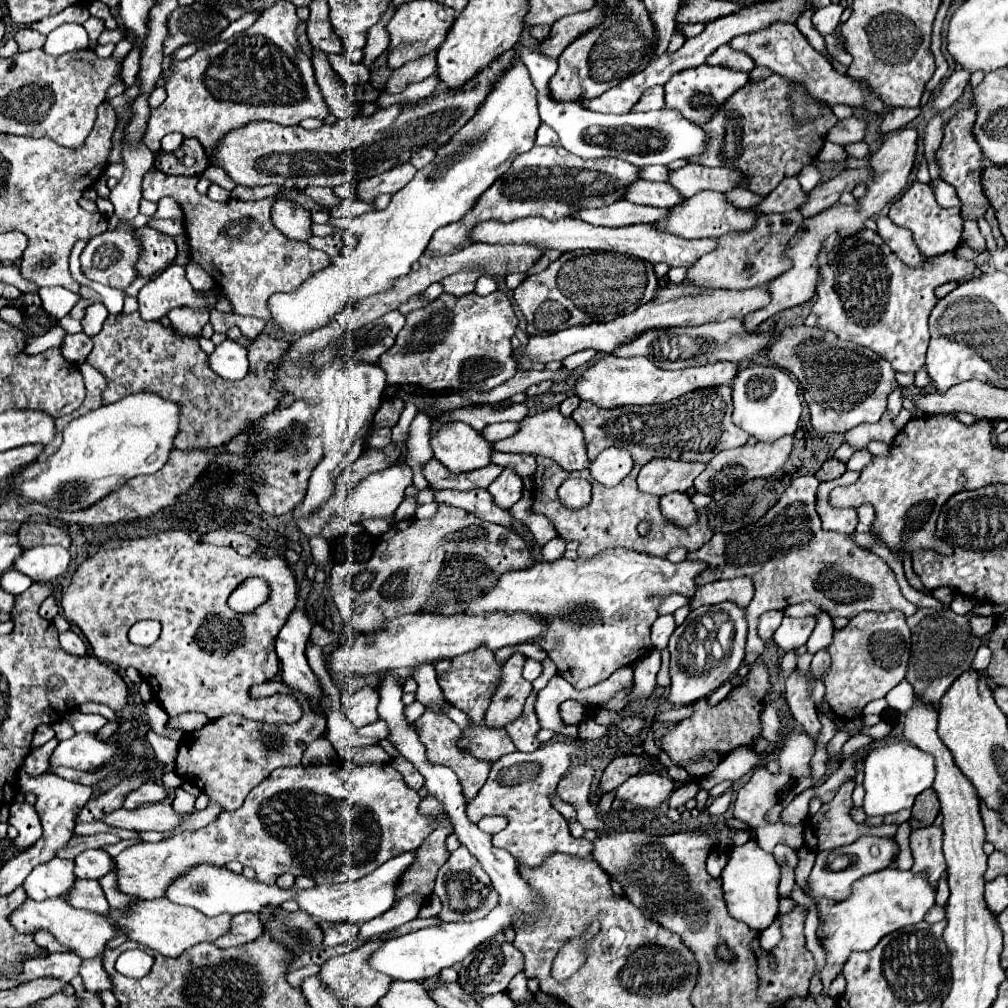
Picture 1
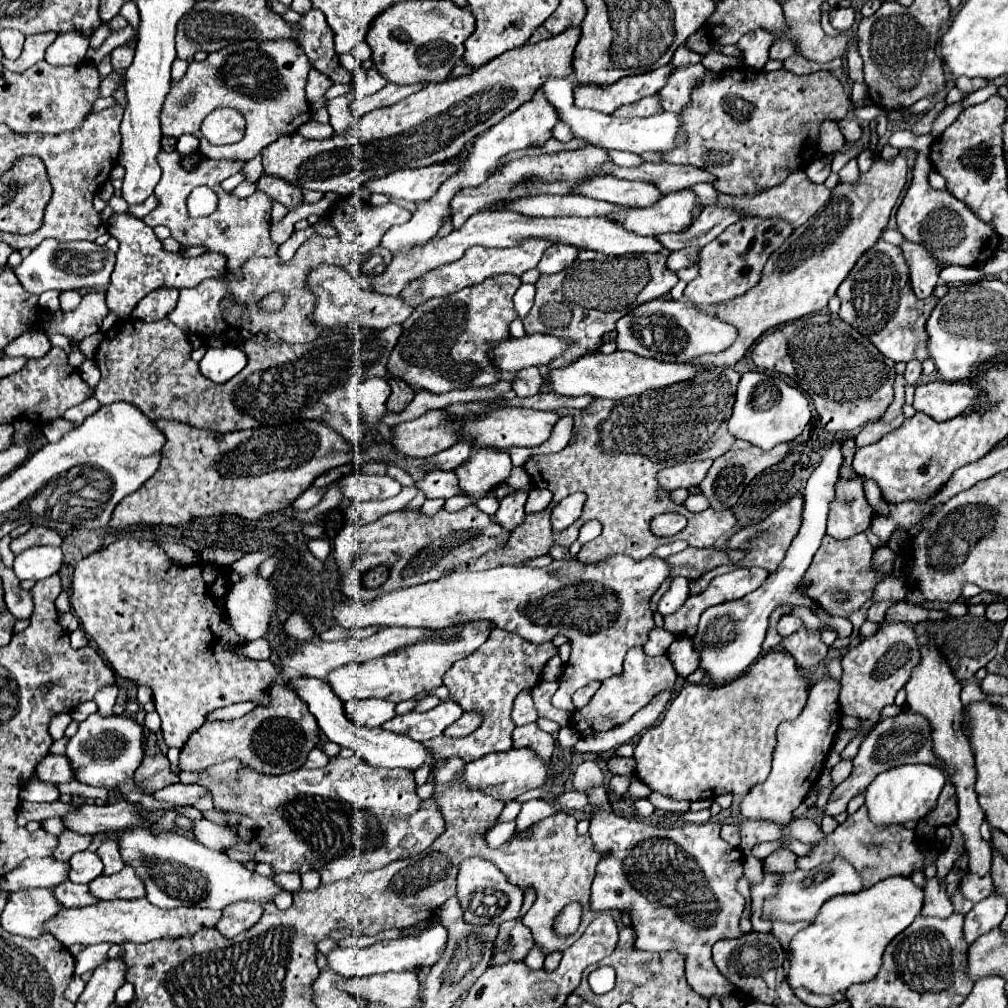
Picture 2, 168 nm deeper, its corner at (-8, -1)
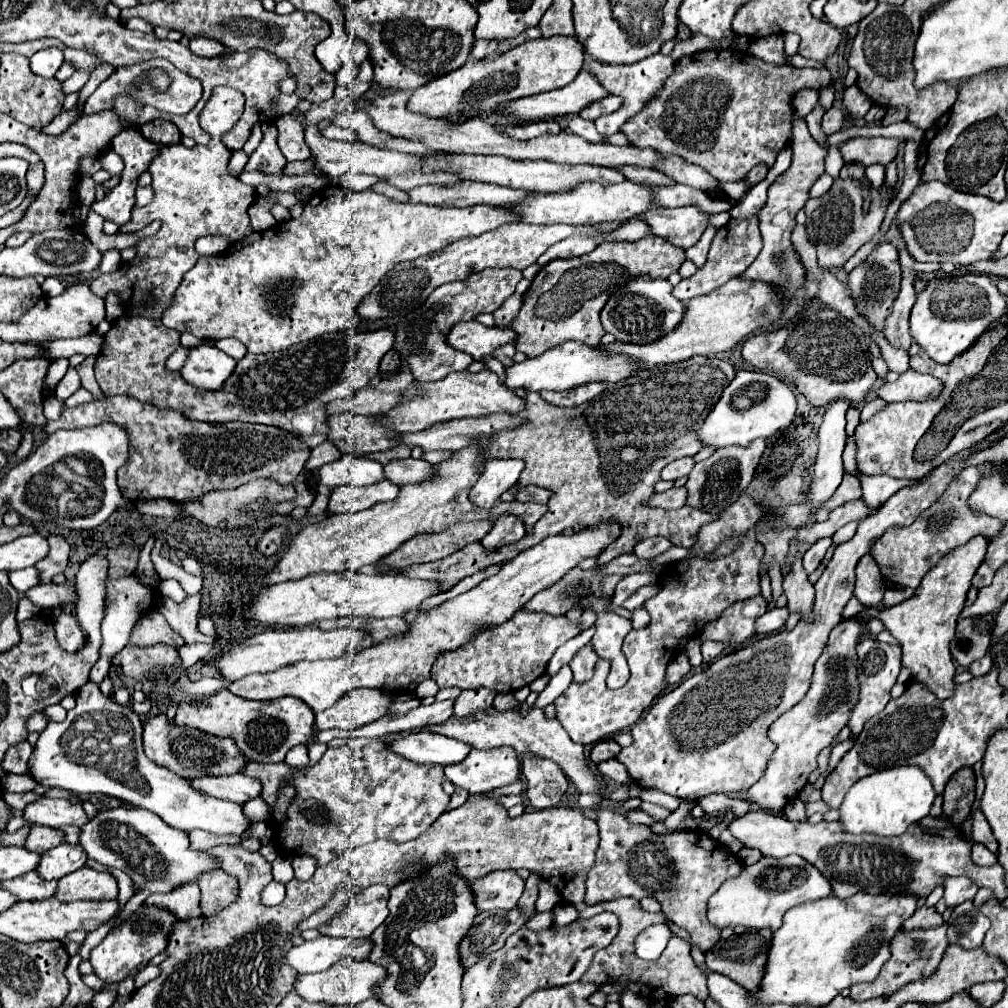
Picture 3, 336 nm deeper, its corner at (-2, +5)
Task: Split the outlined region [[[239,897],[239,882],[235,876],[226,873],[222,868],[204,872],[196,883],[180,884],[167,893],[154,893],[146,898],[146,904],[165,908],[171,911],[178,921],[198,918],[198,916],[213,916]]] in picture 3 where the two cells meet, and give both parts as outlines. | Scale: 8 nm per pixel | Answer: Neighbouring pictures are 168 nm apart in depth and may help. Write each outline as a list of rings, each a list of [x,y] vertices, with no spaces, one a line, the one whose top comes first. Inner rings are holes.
[[[222,868],[204,872],[196,881],[200,888],[202,916],[213,916],[239,897],[239,882]]]
[[[196,883],[180,884],[167,893],[154,893],[146,898],[146,904],[171,911],[178,921],[198,918],[202,915],[200,908],[200,888]]]

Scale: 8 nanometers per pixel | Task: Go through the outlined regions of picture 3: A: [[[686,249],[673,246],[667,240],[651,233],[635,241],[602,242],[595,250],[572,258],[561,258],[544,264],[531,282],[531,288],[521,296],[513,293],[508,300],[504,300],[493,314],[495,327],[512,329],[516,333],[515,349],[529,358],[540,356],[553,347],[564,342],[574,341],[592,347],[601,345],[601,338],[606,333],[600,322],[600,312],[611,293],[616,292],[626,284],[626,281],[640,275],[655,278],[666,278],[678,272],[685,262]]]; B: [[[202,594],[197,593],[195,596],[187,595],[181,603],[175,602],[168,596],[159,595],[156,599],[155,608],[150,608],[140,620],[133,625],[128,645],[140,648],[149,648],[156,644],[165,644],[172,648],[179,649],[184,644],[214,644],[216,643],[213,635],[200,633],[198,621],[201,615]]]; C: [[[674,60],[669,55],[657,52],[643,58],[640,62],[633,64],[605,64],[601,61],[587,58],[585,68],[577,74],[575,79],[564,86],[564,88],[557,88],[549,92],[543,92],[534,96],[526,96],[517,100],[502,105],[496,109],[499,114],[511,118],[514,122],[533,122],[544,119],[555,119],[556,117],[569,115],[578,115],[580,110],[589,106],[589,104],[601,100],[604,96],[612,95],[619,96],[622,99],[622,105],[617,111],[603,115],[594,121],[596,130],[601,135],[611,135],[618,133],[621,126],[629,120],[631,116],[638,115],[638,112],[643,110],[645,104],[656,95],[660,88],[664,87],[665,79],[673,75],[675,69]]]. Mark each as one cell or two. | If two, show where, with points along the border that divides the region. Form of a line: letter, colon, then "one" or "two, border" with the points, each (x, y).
A: two, border (522, 296), (520, 308), (511, 323), (511, 327)
B: two, border (154, 608), (169, 625), (186, 642)
C: two, border (585, 67), (597, 82), (609, 94)

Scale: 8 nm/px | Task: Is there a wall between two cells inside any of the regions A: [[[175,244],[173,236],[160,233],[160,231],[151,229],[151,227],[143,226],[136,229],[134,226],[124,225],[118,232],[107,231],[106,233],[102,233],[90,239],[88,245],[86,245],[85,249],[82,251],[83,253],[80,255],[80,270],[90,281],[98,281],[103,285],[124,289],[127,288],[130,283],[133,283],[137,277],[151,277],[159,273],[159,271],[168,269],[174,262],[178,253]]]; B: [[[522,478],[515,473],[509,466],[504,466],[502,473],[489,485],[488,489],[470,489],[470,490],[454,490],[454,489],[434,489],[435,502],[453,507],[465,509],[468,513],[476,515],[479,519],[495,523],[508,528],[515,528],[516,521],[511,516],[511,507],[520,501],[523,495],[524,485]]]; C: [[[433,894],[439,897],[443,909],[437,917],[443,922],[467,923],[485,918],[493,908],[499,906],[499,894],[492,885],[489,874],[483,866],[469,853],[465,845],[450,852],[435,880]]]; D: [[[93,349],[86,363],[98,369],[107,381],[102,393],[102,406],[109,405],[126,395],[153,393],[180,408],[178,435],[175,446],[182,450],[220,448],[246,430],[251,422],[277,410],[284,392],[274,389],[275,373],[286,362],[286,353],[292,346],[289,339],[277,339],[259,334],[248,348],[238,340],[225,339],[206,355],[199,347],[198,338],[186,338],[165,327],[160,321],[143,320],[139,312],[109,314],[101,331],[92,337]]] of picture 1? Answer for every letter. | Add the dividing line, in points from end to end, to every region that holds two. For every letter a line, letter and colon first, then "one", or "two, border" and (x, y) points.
A: two, border (136, 229), (133, 232), (139, 244), (138, 256), (133, 264), (136, 277)
B: two, border (488, 489), (494, 501), (501, 508), (509, 510)
C: one
D: two, border (248, 348), (249, 366), (246, 375), (238, 379), (218, 376), (207, 366), (207, 355)

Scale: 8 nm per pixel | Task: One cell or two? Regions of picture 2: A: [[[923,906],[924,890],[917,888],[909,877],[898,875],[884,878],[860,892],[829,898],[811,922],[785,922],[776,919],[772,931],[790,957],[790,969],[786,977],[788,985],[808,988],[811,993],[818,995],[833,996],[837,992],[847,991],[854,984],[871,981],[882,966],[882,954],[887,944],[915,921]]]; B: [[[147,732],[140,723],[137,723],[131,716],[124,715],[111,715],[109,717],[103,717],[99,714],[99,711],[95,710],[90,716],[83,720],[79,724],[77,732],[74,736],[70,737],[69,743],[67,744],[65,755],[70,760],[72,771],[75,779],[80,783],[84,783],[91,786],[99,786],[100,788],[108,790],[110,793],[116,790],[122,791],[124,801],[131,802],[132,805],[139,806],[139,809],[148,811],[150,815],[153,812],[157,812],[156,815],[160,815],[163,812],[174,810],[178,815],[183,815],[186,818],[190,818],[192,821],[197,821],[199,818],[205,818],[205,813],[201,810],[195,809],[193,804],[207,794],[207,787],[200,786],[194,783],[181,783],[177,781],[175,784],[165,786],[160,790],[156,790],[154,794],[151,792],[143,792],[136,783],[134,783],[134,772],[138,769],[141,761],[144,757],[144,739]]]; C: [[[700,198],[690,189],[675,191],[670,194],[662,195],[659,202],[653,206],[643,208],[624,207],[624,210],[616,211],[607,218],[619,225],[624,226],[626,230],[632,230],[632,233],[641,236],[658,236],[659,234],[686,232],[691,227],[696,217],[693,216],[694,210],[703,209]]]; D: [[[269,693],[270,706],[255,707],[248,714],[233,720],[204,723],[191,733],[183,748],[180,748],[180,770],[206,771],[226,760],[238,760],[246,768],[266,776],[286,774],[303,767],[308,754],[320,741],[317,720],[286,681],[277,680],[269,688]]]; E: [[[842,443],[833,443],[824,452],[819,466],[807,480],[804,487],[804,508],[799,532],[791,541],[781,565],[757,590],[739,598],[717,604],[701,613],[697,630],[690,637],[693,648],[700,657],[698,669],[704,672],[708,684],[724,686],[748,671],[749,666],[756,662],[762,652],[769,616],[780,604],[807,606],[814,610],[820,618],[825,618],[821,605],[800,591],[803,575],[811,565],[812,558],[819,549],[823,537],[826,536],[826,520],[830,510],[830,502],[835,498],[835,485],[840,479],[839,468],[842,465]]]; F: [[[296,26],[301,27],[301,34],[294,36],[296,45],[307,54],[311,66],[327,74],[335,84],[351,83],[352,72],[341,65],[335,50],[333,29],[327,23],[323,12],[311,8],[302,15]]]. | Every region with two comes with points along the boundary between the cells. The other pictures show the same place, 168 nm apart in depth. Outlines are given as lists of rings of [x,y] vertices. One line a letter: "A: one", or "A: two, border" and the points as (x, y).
A: two, border (810, 923), (790, 940), (788, 945), (789, 951)
B: two, border (153, 794), (156, 798), (175, 805), (192, 805)
C: one
D: one
E: one
F: one

